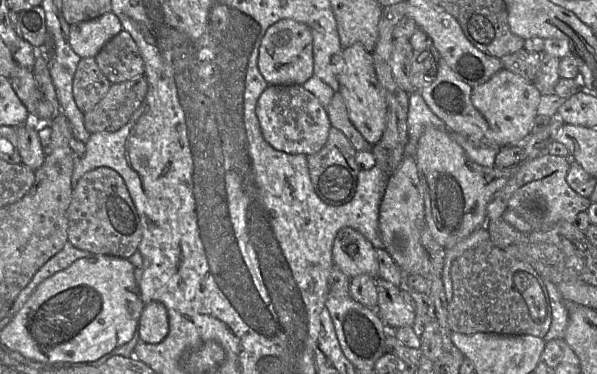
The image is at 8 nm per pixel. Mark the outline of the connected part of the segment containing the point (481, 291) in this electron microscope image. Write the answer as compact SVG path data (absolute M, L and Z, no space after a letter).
M483 241L466 250L451 265L452 299L447 304L448 324L452 332L472 335L496 333L502 335L533 335L543 338L551 325L552 311L547 287L543 278L527 262L513 257L495 246L492 241Z

